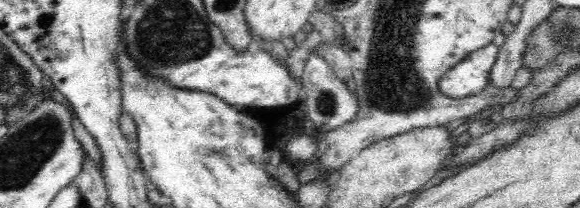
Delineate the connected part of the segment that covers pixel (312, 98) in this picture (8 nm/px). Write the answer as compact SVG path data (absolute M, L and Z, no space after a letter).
M317 46L310 50L306 59L301 75L301 85L303 93L306 94L306 99L301 100L305 105L304 110L320 130L328 133L355 118L354 114L358 112L355 94L348 90L344 81L336 77L332 67L317 53Z

